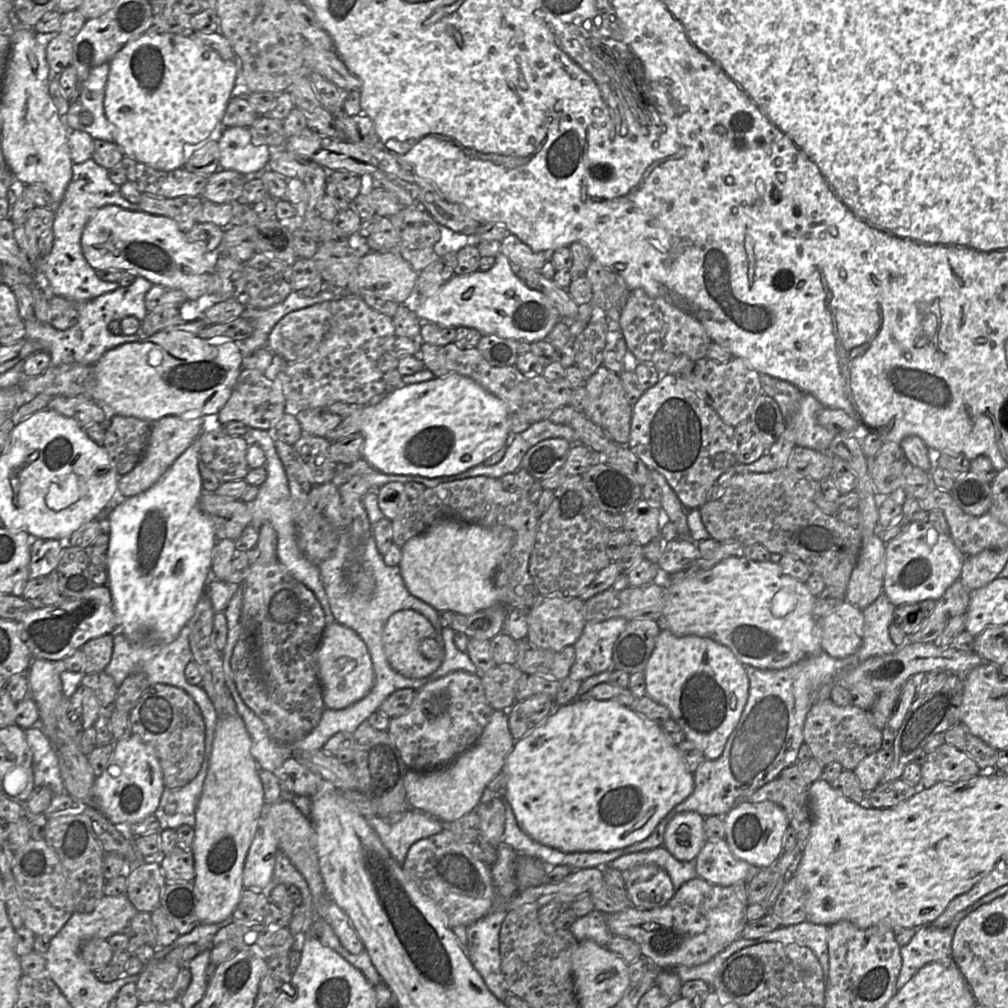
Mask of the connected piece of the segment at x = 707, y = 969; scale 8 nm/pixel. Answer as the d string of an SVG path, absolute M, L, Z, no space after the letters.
M740 937L731 942L726 948L717 953L706 963L693 967L676 966L670 969L677 973L683 983L691 980L703 980L708 985L712 985L724 961L737 951L742 950L750 945L751 939L743 939Z

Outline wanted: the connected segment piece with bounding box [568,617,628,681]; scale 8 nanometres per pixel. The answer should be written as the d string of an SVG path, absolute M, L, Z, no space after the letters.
M622 617L605 621L586 621L574 643L575 662L568 678L584 681L589 677L613 668L613 648L628 620Z

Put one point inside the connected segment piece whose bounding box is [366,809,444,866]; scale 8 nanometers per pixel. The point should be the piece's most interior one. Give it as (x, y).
(398, 833)

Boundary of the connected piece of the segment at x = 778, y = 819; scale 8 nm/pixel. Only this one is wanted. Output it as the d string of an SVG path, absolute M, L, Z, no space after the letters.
M771 802L742 803L724 816L725 840L733 855L759 868L772 866L782 855L783 837L789 827L782 807Z

